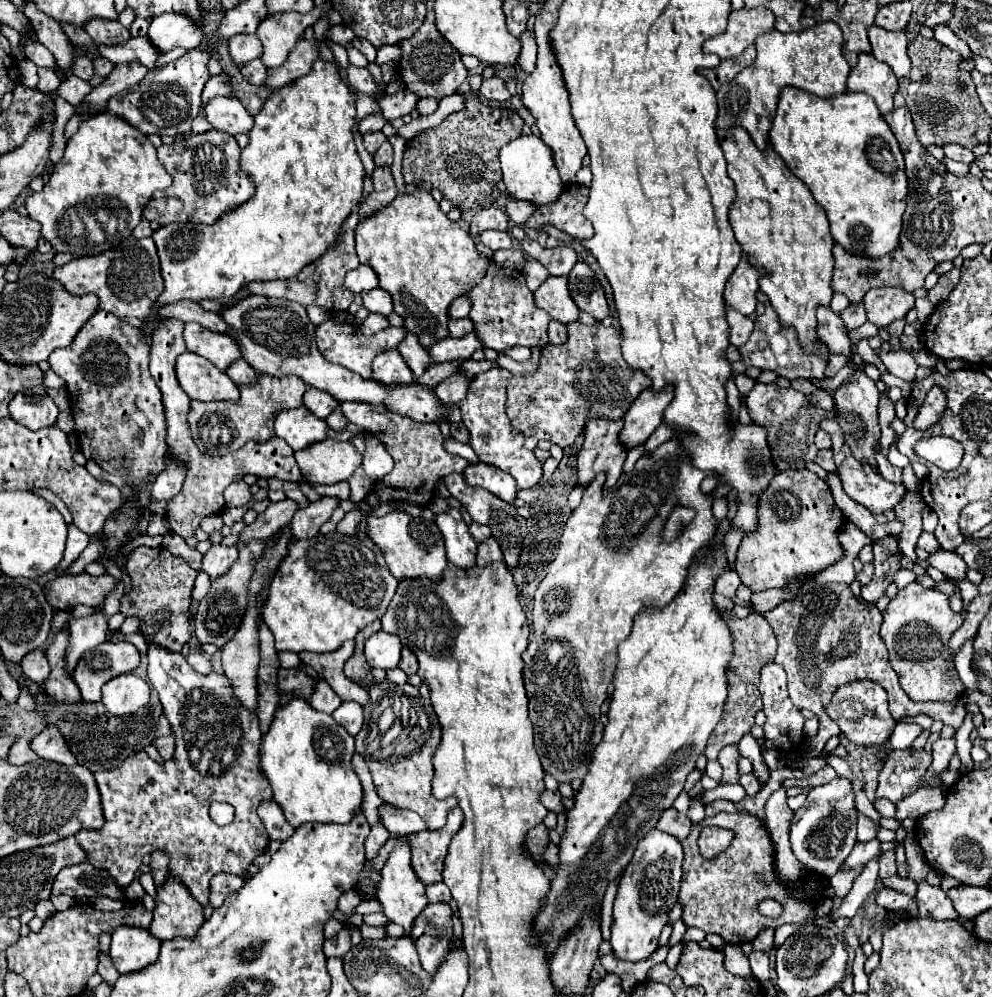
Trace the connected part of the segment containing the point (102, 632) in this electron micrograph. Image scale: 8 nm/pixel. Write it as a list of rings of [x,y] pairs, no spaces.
[[[96,613],[82,619],[70,621],[70,645],[66,647],[66,673],[74,673],[74,665],[84,651],[98,647],[102,641],[108,639],[108,625],[106,617]]]

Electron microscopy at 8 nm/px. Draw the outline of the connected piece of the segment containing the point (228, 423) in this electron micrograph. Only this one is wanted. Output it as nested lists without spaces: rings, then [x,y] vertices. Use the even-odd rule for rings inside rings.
[[[258,375],[256,385],[240,385],[240,401],[238,403],[190,403],[190,431],[198,449],[206,455],[226,455],[248,441],[268,441],[274,437],[274,417],[286,407],[302,407],[302,397],[306,391],[306,383],[300,377],[270,377]]]

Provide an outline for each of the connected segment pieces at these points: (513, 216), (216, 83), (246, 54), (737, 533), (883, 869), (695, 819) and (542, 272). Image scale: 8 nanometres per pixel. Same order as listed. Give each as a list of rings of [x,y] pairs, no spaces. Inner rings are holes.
[[[508,197],[508,201],[506,201],[506,213],[510,213],[510,221],[514,225],[522,225],[536,209],[538,207],[532,201],[520,201],[514,197]]]
[[[222,71],[220,75],[212,75],[206,85],[204,85],[204,91],[202,91],[202,109],[206,107],[206,101],[210,101],[212,97],[218,97],[218,95],[224,95],[224,97],[230,97],[232,95],[232,83],[230,83],[230,77]]]
[[[236,35],[234,41],[228,41],[228,51],[234,65],[242,69],[242,65],[262,55],[262,43],[258,41],[256,35]]]
[[[731,529],[724,537],[724,545],[726,545],[726,557],[728,557],[728,562],[730,567],[733,567],[738,547],[744,537],[744,534],[740,529]]]
[[[886,851],[880,855],[880,873],[878,877],[880,879],[886,879],[890,875],[896,873],[896,857],[894,857],[894,851]]]
[[[692,799],[690,801],[690,809],[688,809],[688,819],[692,821],[692,823],[700,823],[704,817],[706,817],[706,813],[704,813],[704,805],[700,803],[700,801],[696,801],[696,799]]]
[[[528,259],[528,261],[526,261],[526,267],[524,267],[524,275],[526,275],[528,287],[530,287],[532,291],[536,291],[536,289],[542,285],[542,281],[546,281],[548,271],[546,271],[538,261]]]

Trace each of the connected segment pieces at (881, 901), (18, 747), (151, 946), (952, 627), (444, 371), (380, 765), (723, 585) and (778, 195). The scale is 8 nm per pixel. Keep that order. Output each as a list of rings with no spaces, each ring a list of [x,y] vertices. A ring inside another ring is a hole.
[[[882,889],[882,891],[878,891],[876,893],[876,903],[880,905],[880,907],[884,907],[884,909],[888,909],[888,911],[898,911],[898,909],[908,909],[908,911],[912,911],[912,915],[916,915],[918,911],[916,911],[916,903],[910,899],[910,897],[906,897],[904,893],[898,893],[898,891],[894,891],[894,889]]]
[[[26,739],[16,741],[16,743],[12,745],[12,749],[10,749],[10,755],[8,755],[8,761],[10,761],[12,765],[26,765],[26,763],[32,763],[32,761],[36,761],[36,759],[38,759],[38,757],[36,757],[34,751],[30,751]]]
[[[118,927],[112,933],[110,957],[114,967],[126,975],[146,969],[158,961],[160,941],[156,941],[146,929],[138,927]]]
[[[910,583],[888,603],[882,623],[882,639],[890,653],[890,665],[898,673],[900,687],[914,703],[956,701],[964,695],[954,661],[950,659],[950,637],[962,625],[962,613],[950,609],[948,595]]]
[[[448,361],[448,363],[442,363],[442,365],[430,365],[428,371],[426,371],[420,379],[416,379],[416,381],[422,383],[422,385],[436,387],[436,385],[440,385],[442,379],[458,373],[458,369],[460,369],[462,363],[464,363],[464,361]]]
[[[392,681],[370,685],[370,703],[364,707],[364,727],[356,735],[356,751],[362,753],[370,775],[374,779],[378,795],[394,805],[396,809],[410,809],[416,811],[428,829],[442,829],[446,825],[446,817],[458,801],[438,801],[432,797],[432,779],[434,767],[432,757],[440,745],[442,729],[438,725],[436,713],[430,701],[420,697],[420,691],[406,685],[396,685]],[[386,709],[410,709],[410,719],[402,721],[400,713],[394,713],[394,721],[384,719]],[[374,723],[378,725],[378,735],[374,737]],[[390,723],[390,725],[388,725]]]
[[[728,571],[728,573],[724,573],[718,581],[716,581],[716,593],[722,593],[722,595],[726,595],[726,597],[736,597],[736,589],[740,587],[740,577],[738,577],[738,573],[734,571]]]
[[[740,127],[730,131],[718,129],[716,133],[728,163],[728,177],[736,185],[736,201],[730,209],[736,241],[754,269],[766,271],[760,279],[760,291],[770,299],[780,325],[796,329],[800,345],[814,355],[820,345],[816,311],[820,305],[830,307],[834,295],[830,289],[834,239],[828,231],[828,217],[808,187],[790,173],[772,147],[760,153],[750,135]]]

